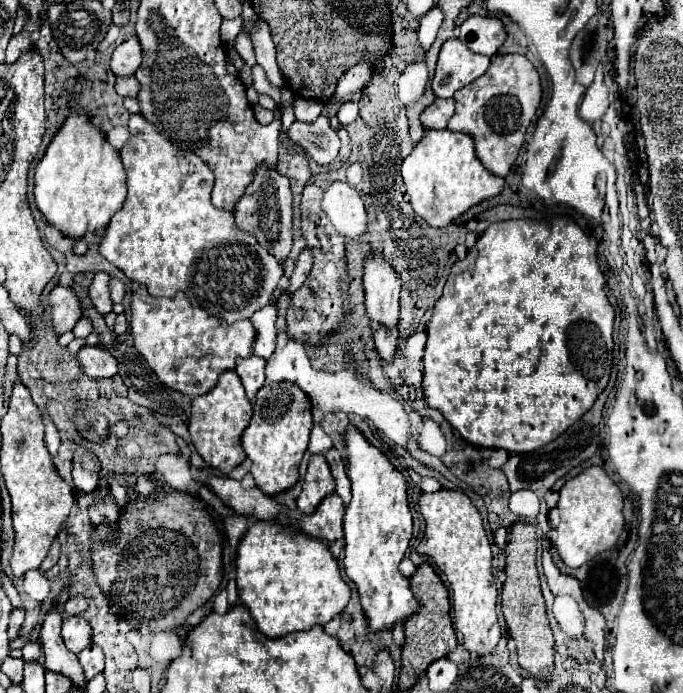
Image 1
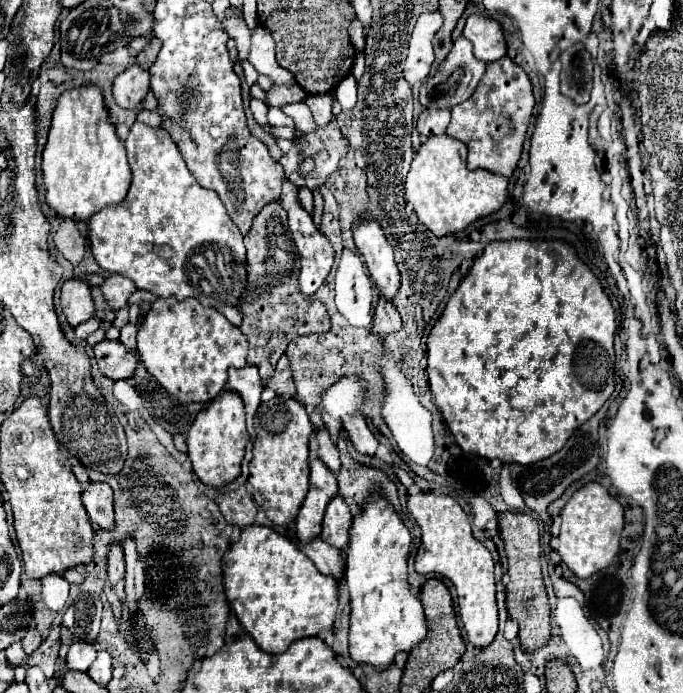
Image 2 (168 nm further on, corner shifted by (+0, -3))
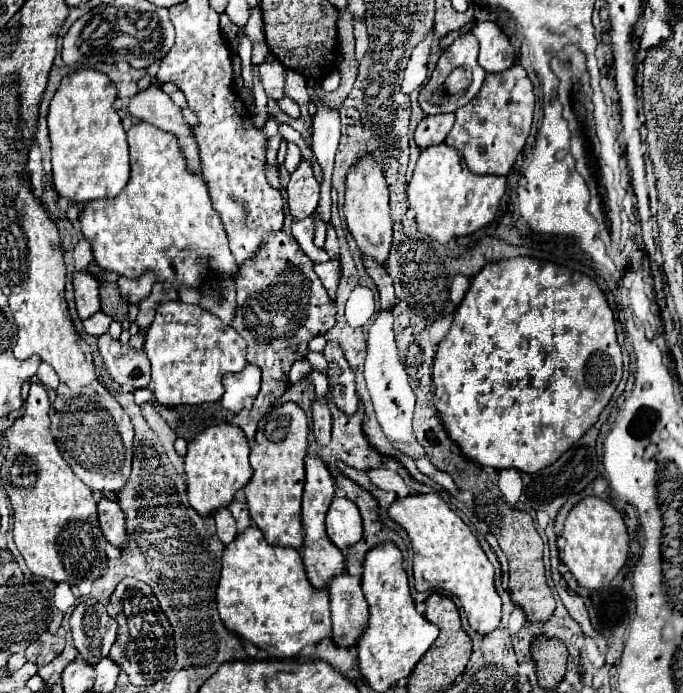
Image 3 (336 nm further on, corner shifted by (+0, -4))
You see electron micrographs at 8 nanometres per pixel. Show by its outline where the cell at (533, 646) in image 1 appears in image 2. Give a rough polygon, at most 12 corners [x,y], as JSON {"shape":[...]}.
{"shape":[[498,512],[506,608],[524,650],[550,640],[538,522]]}

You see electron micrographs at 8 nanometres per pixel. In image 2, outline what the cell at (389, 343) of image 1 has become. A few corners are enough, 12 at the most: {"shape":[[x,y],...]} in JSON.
{"shape":[[378,300],[374,334],[392,334],[400,328],[394,302]]}

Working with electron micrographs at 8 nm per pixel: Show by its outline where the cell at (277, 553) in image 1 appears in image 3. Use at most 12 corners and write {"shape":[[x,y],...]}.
{"shape":[[250,525],[222,555],[230,631],[294,657],[332,631],[294,547]]}

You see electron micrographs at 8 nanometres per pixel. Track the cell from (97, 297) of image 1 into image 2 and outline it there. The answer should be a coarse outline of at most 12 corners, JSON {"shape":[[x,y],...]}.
{"shape":[[126,276],[102,284],[110,308],[120,310],[138,288]]}

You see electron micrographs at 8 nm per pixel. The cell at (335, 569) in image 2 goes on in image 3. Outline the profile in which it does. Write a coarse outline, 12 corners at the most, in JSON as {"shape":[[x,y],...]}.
{"shape":[[342,571],[328,585],[332,639],[352,647],[366,627],[360,579]]}

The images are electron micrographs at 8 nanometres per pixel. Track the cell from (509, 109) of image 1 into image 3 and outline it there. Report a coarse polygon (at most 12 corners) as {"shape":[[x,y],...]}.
{"shape":[[524,67],[488,73],[446,143],[508,175],[530,133]]}

